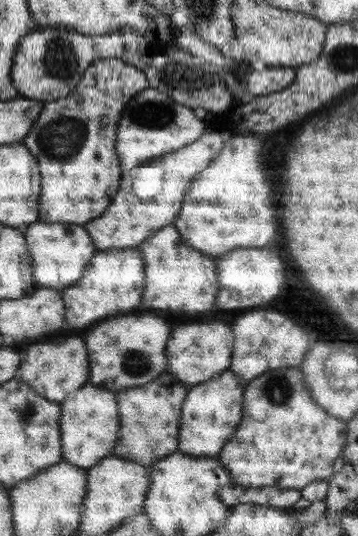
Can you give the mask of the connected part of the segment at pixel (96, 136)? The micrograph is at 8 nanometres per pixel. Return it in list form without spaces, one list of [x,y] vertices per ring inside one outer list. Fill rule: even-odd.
[[[114,57],[95,60],[82,75],[69,95],[42,104],[37,119],[21,140],[29,153],[37,159],[38,172],[41,175],[37,219],[39,221],[81,226],[99,217],[106,210],[119,187],[119,160],[114,150],[117,121],[125,104],[135,93],[147,88],[148,83],[143,71]]]

